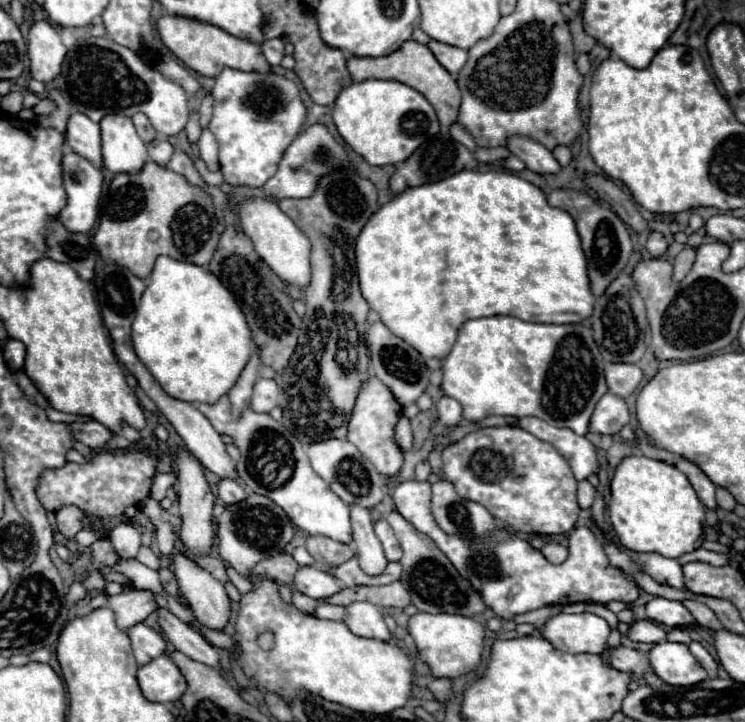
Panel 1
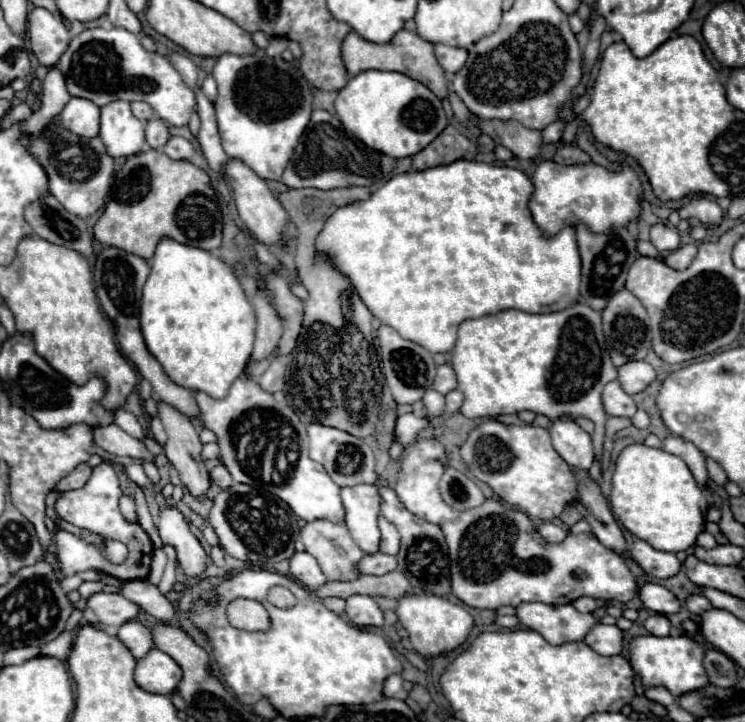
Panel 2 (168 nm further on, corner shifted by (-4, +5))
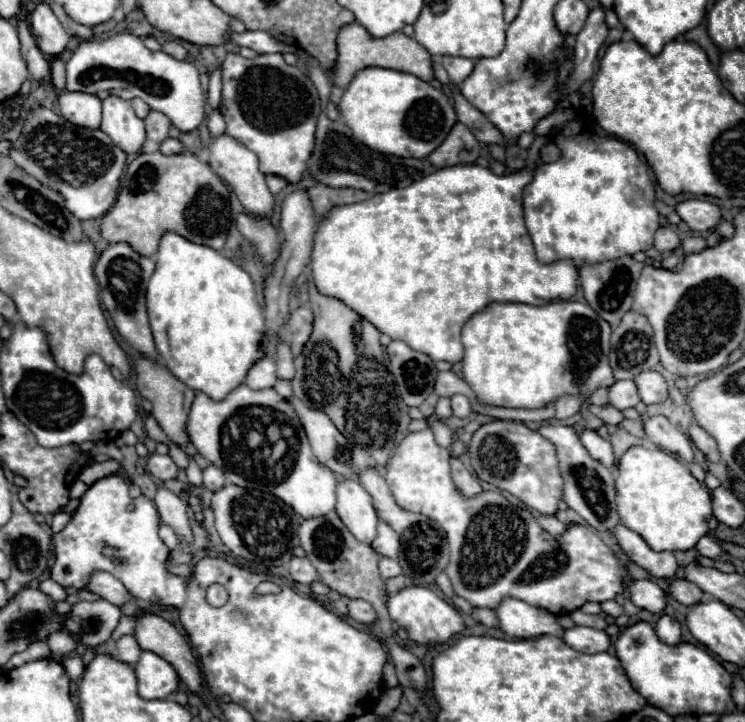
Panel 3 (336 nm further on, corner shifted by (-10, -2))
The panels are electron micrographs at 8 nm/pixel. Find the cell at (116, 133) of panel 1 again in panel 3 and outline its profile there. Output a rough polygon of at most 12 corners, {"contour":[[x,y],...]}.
{"contour":[[102,102],[102,126],[126,154],[146,142],[144,120],[130,102]]}

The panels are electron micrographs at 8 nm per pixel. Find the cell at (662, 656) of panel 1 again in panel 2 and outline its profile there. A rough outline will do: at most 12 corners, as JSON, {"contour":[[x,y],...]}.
{"contour":[[638,635],[630,665],[674,697],[706,687],[706,649],[688,635]]}

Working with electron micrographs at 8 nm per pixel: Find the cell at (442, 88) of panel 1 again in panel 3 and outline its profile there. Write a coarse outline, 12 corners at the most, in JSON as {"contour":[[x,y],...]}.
{"contour":[[404,32],[338,34],[332,82],[346,88],[370,66],[434,78],[432,56]]}

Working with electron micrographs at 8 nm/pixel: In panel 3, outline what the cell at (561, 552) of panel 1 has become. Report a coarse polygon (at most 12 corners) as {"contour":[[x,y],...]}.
{"contour":[[540,516],[540,524],[552,536],[566,532],[556,516]]}

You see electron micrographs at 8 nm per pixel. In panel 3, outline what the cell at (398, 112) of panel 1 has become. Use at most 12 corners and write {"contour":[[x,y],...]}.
{"contour":[[360,70],[338,110],[358,142],[426,158],[456,124],[442,90]]}

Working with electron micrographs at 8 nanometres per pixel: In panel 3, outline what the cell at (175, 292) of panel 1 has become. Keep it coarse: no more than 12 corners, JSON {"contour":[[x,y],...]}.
{"contour":[[172,232],[146,300],[156,350],[224,400],[268,342],[252,278]]}

